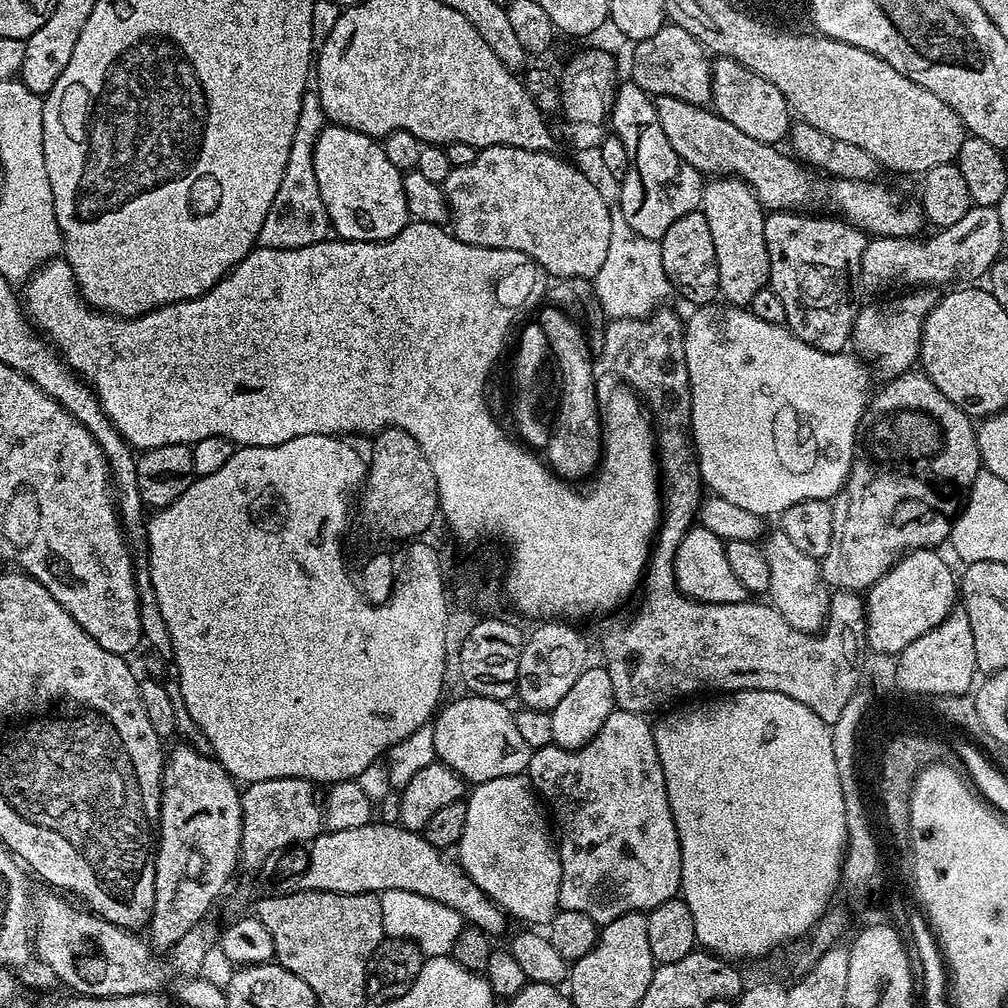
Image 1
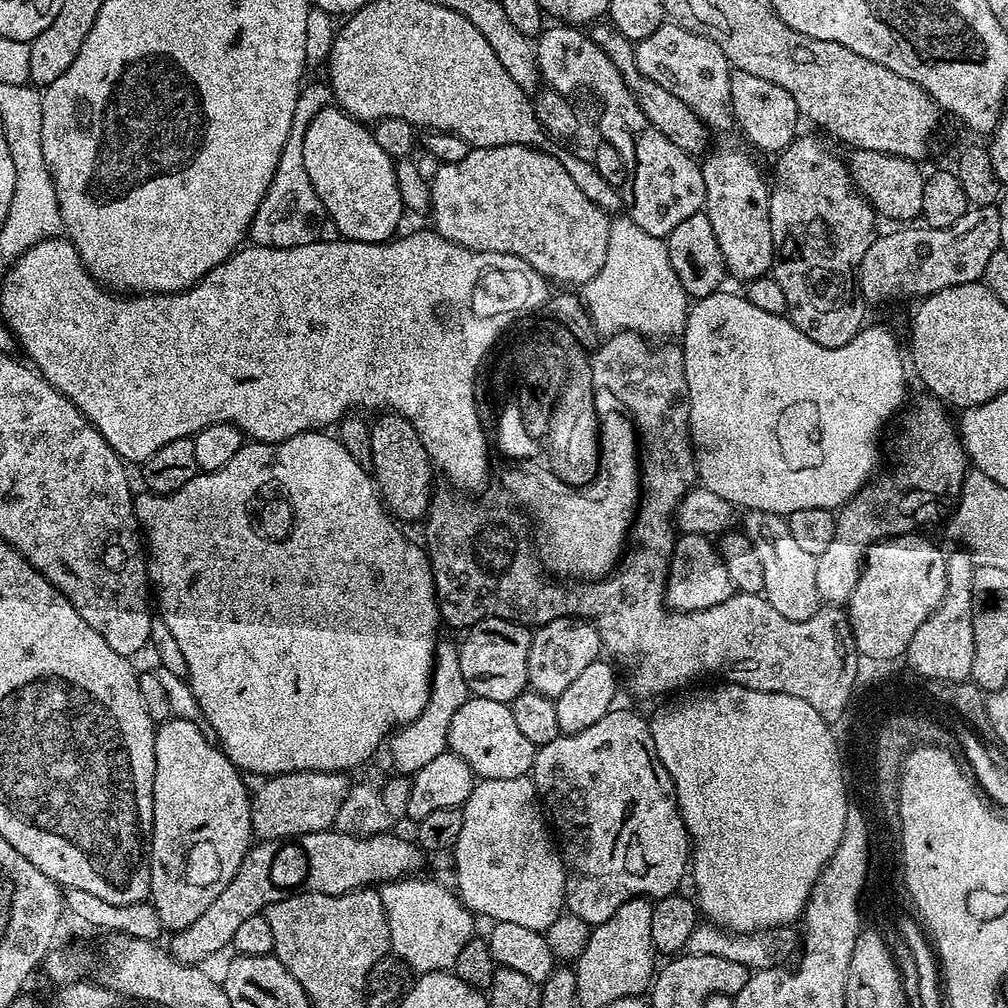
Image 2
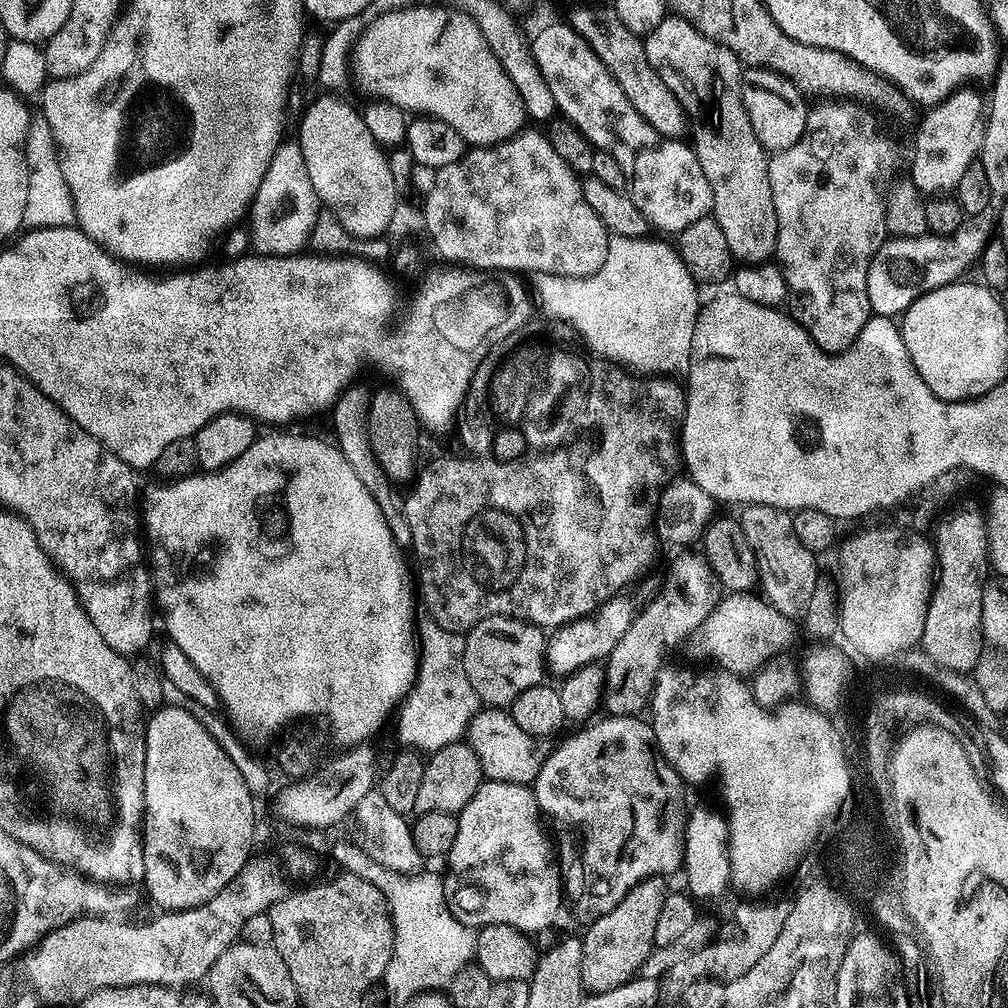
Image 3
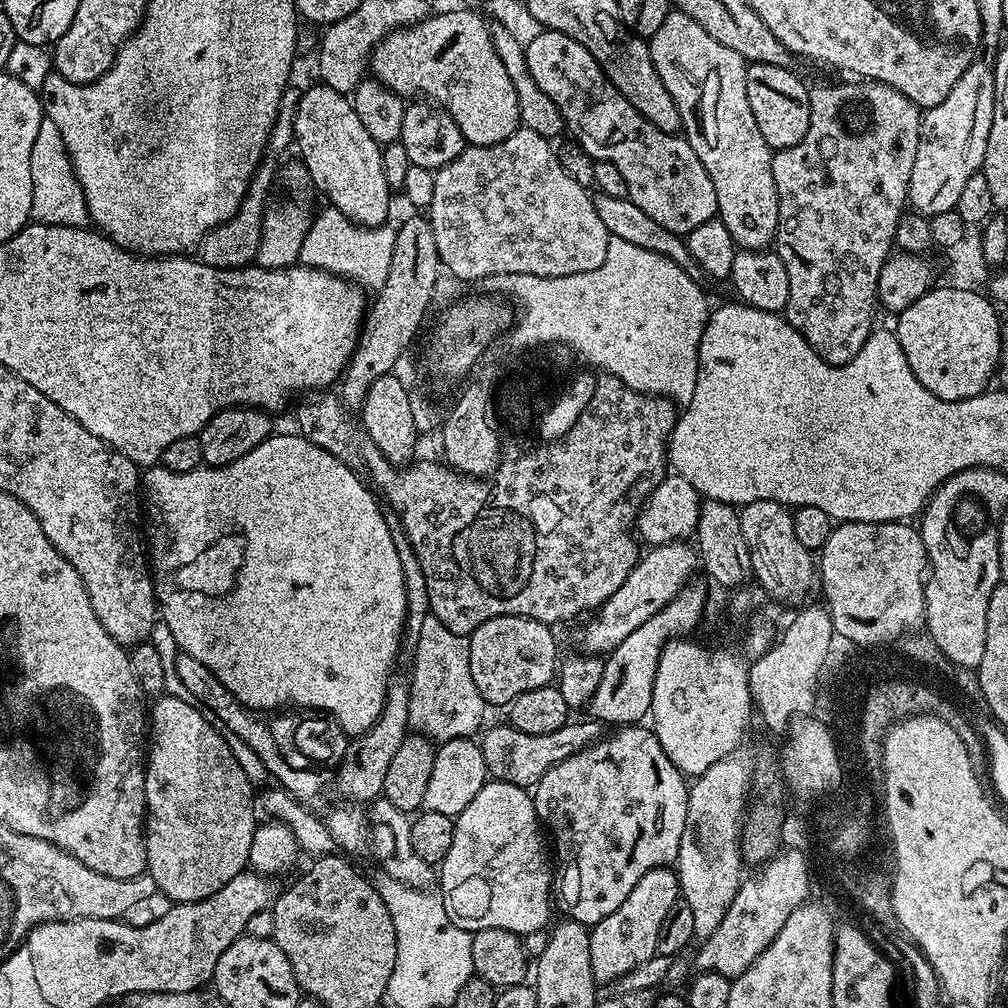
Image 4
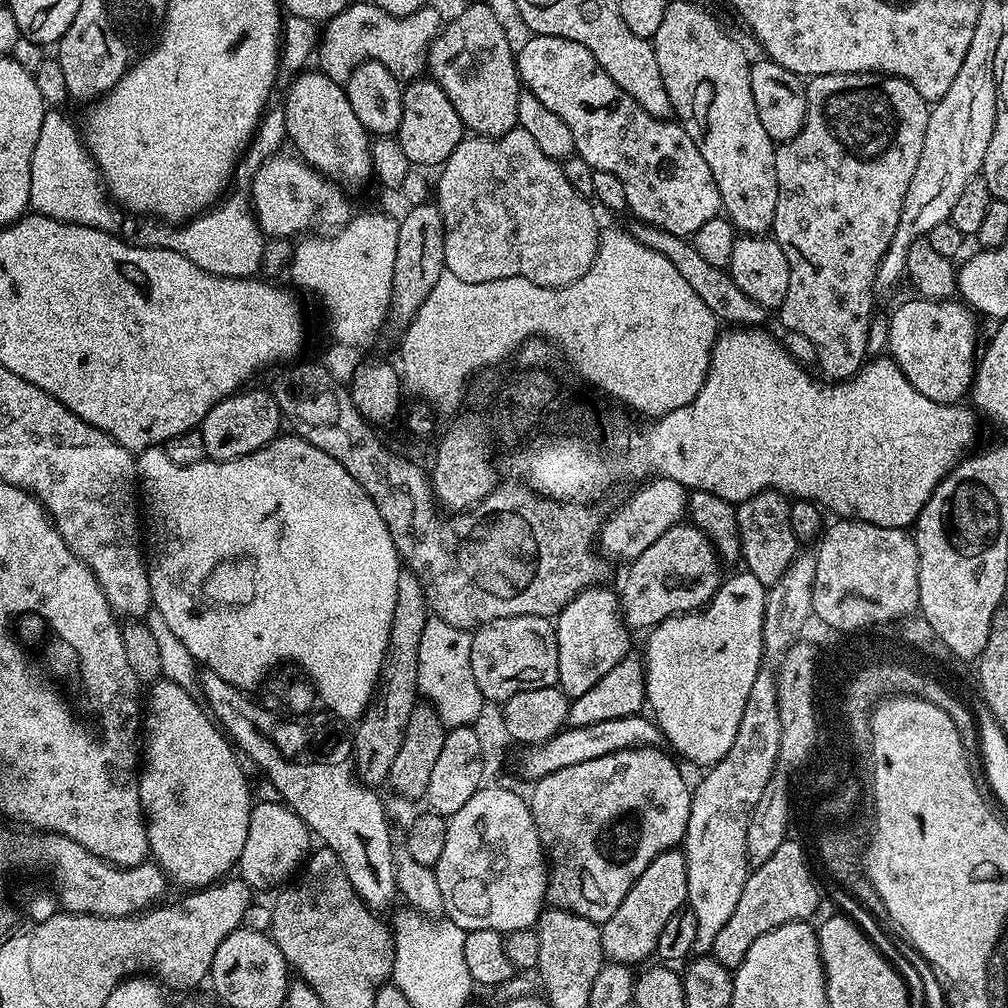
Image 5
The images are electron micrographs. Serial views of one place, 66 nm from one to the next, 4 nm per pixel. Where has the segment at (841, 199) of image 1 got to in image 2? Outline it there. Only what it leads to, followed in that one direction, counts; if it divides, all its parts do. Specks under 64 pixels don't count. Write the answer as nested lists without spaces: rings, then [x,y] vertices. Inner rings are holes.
[[[610,22],[593,23],[590,35],[594,43],[610,58],[610,62],[614,62],[614,66],[622,74],[626,86],[634,94],[642,114],[646,114],[646,118],[650,118],[654,130],[662,130],[662,134],[666,134],[666,138],[670,138],[670,142],[674,142],[674,146],[678,146],[678,150],[699,157],[705,151],[704,139],[710,136],[710,129],[698,119],[694,110],[690,110],[690,106],[686,106],[686,102],[682,102],[682,98],[674,98],[674,94],[670,94],[670,90],[662,90],[662,86],[658,86],[658,82],[646,78],[638,70],[633,41],[628,40],[626,34],[622,34]]]

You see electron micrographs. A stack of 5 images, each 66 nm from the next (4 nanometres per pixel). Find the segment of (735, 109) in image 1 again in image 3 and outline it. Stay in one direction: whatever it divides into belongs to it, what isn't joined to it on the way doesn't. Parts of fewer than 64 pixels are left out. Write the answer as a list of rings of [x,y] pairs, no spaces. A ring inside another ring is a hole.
[[[745,67],[740,78],[740,93],[746,106],[746,114],[750,118],[750,126],[754,126],[754,134],[765,152],[781,152],[794,146],[794,142],[802,138],[806,130],[810,104],[804,93],[798,90],[798,86],[794,86],[794,82],[770,71],[769,68]]]

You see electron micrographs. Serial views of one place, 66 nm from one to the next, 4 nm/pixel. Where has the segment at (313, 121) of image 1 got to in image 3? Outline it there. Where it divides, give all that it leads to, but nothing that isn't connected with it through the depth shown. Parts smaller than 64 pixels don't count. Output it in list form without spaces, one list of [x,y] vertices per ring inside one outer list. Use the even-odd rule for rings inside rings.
[[[285,139],[278,150],[274,150],[266,178],[262,178],[262,186],[258,186],[258,194],[252,199],[251,251],[262,256],[295,256],[303,253],[309,247],[314,222],[318,222],[321,211],[322,205],[314,190],[314,182],[310,182],[310,174],[306,171],[306,158],[302,158],[299,139]]]

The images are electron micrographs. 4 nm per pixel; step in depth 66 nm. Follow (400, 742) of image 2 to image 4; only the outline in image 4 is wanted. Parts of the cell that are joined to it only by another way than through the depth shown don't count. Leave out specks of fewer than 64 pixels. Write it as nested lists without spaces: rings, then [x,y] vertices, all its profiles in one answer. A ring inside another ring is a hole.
[[[428,613],[422,623],[420,636],[417,644],[413,647],[414,670],[412,672],[412,682],[409,681],[409,718],[408,725],[416,729],[419,733],[427,736],[434,742],[453,740],[456,737],[475,735],[476,730],[481,727],[481,720],[486,711],[486,705],[481,694],[478,693],[478,686],[474,683],[474,678],[470,675],[469,664],[469,644],[465,636],[458,635],[452,630],[447,630],[446,626],[432,613]]]

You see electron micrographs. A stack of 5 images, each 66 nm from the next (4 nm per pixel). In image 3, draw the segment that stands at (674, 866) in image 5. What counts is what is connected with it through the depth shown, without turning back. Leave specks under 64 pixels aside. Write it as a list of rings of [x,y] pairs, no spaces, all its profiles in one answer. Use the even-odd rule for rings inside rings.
[[[660,878],[643,880],[641,884],[628,891],[626,898],[622,898],[622,902],[618,902],[618,906],[614,906],[614,910],[610,910],[610,914],[602,914],[585,927],[588,929],[584,934],[582,933],[580,945],[582,946],[582,978],[585,989],[589,993],[614,990],[616,987],[630,982],[641,971],[654,947],[654,925],[658,923],[658,913],[662,910],[662,902],[666,895],[664,884],[665,881]]]

